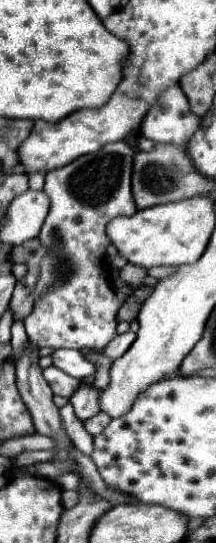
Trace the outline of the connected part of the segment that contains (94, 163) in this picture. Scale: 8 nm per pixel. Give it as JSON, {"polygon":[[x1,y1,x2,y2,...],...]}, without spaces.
{"polygon":[[125,141,107,143,101,151,83,155,65,167,49,171,45,177,43,191,51,199,51,209,39,239,51,253,67,259,71,275,65,285,37,299,31,315,25,317,27,337,37,347,103,349,115,339,121,299,107,277,105,247,109,241,105,223,113,217,133,215,137,211,131,195,133,155,135,149]]}

